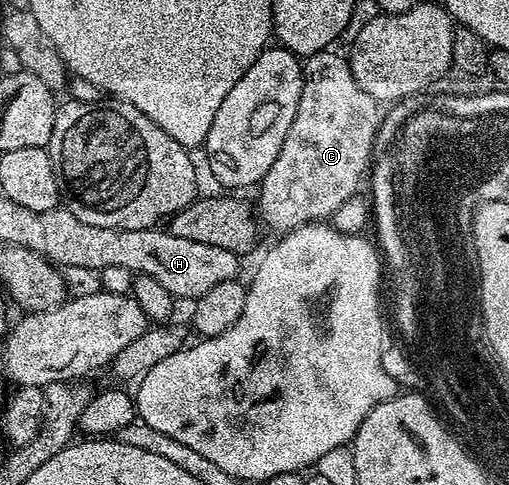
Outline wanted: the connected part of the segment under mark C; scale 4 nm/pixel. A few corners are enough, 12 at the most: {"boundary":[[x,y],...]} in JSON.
{"boundary":[[331,48],[258,186],[283,235],[361,192],[381,102]]}

